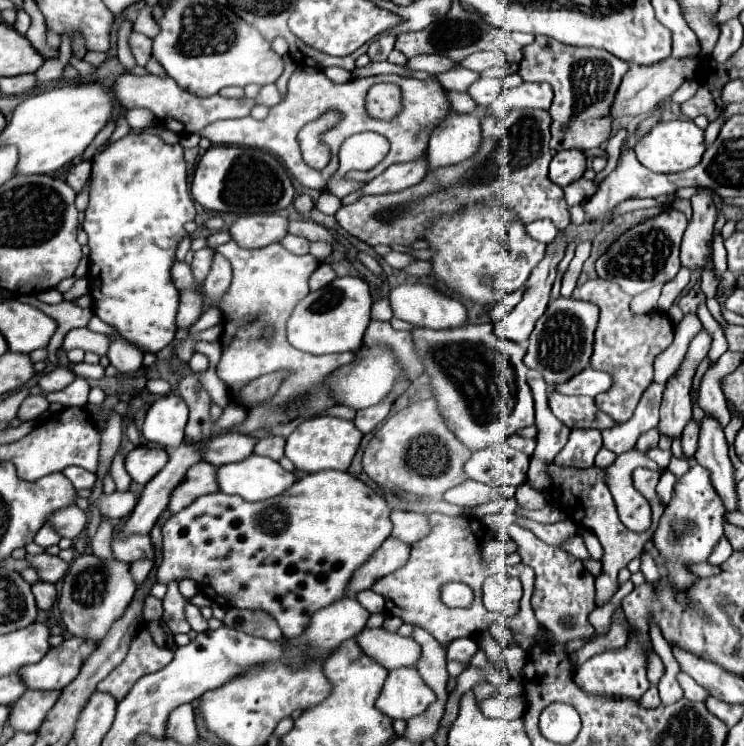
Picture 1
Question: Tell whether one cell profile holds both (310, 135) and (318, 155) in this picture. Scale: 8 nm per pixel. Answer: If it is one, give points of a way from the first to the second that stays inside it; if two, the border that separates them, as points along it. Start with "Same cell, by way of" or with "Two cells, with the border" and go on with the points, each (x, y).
Same cell, by way of (317, 155)

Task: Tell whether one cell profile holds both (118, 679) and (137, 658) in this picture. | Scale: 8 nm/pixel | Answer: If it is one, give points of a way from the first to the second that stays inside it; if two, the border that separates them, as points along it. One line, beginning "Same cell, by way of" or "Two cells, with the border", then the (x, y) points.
Same cell, by way of (127, 670)

